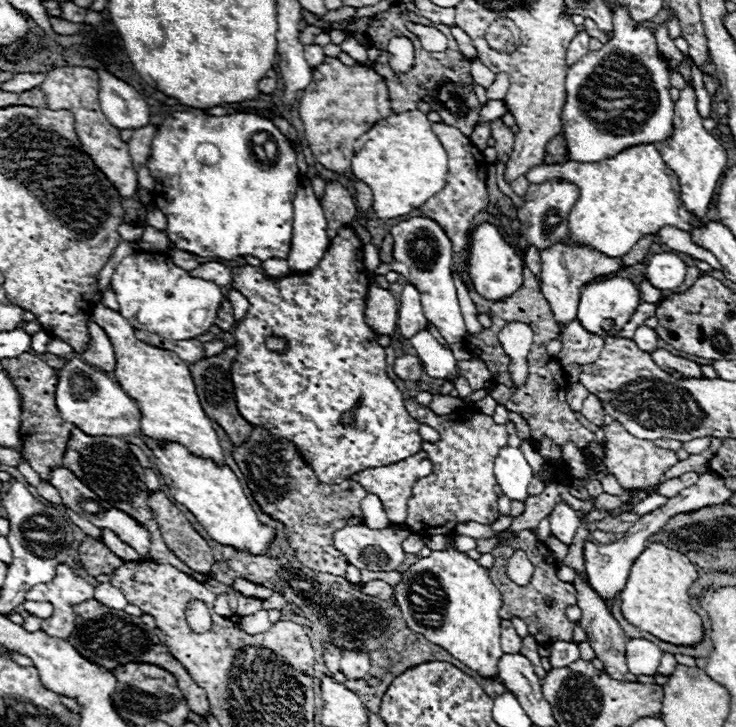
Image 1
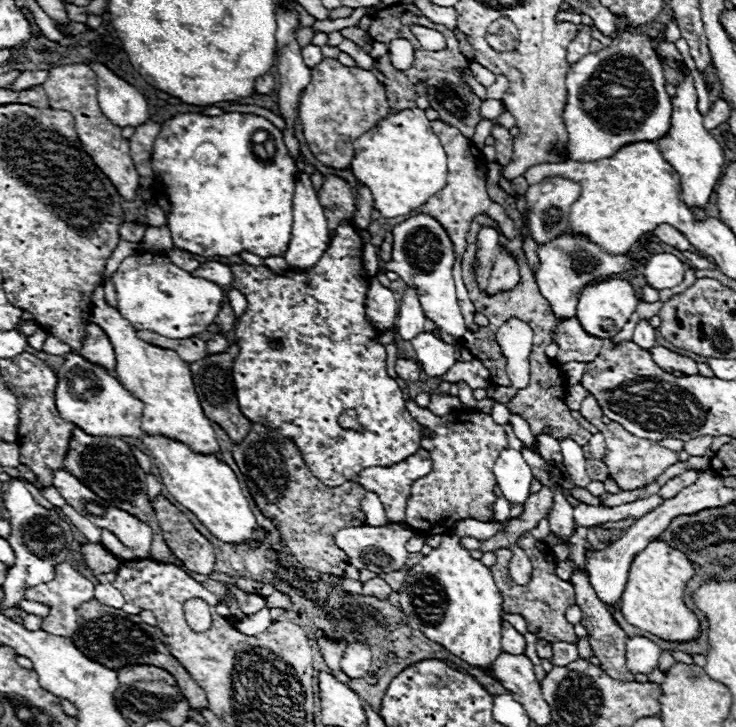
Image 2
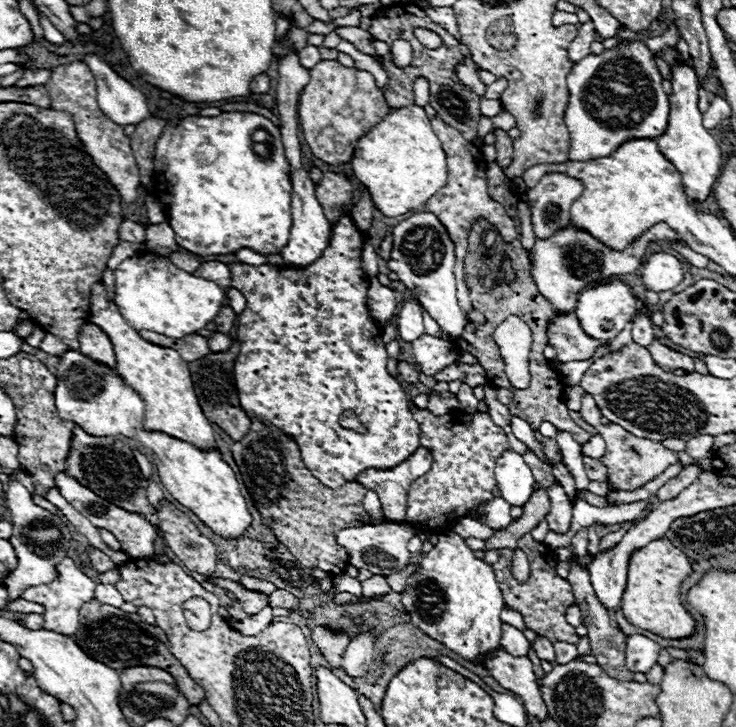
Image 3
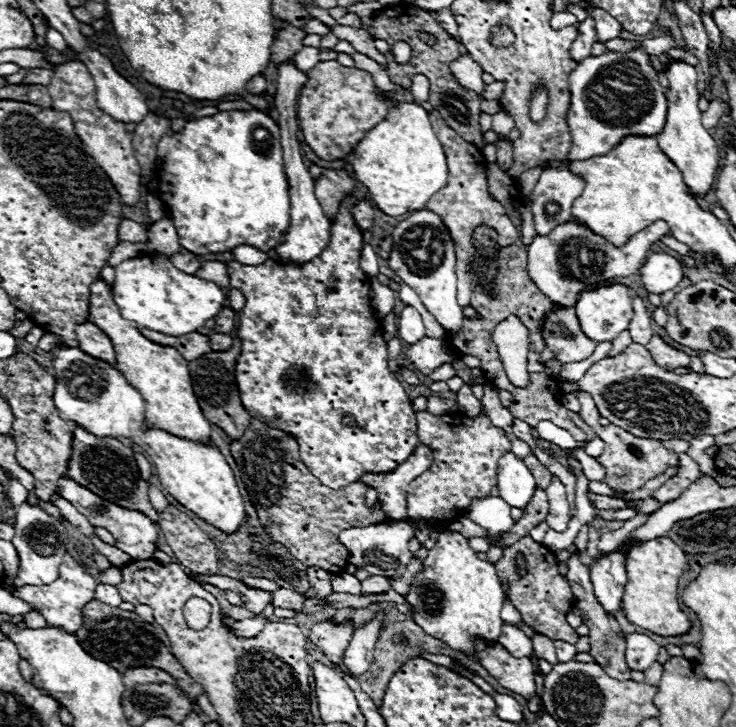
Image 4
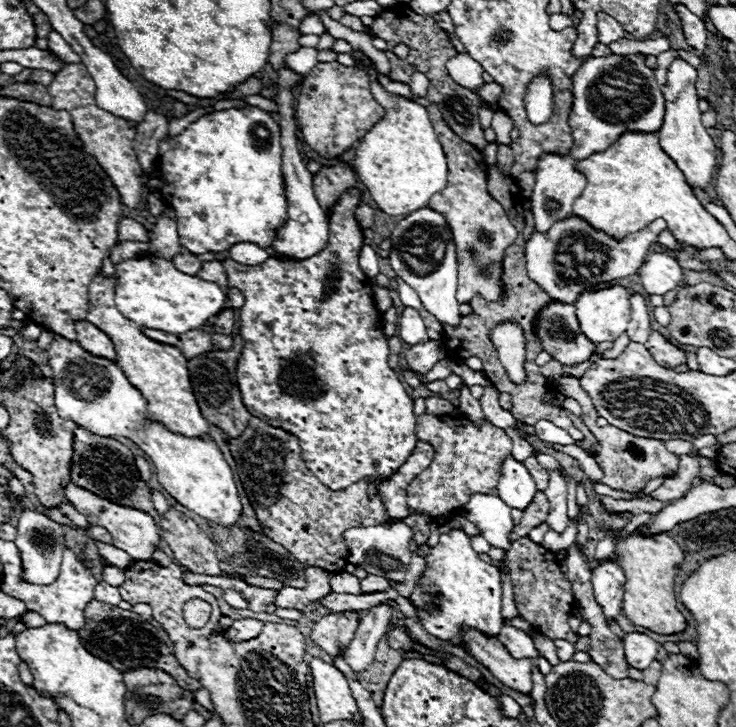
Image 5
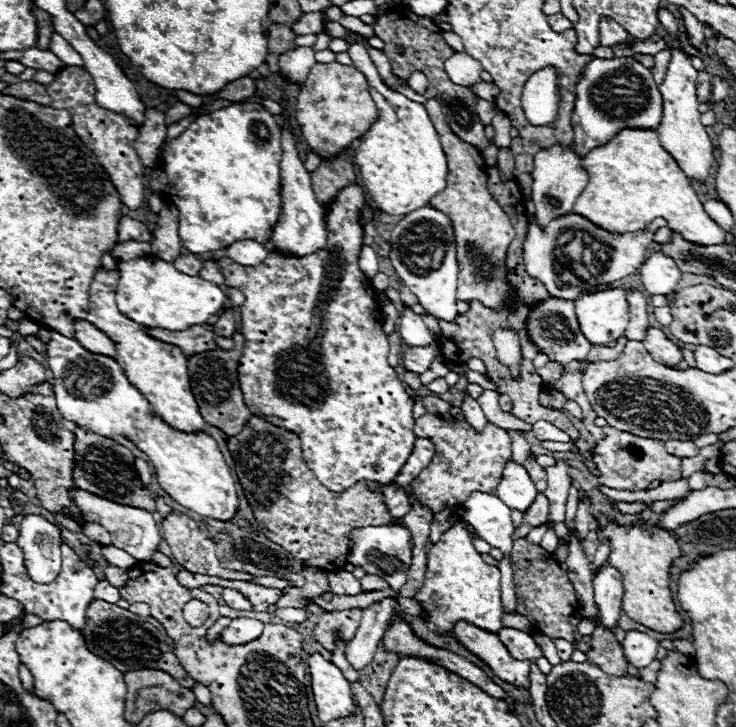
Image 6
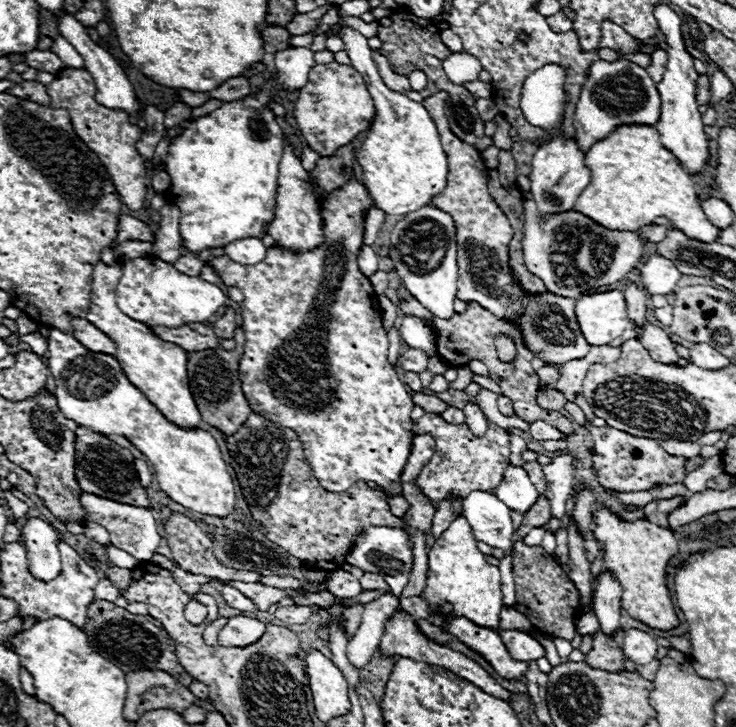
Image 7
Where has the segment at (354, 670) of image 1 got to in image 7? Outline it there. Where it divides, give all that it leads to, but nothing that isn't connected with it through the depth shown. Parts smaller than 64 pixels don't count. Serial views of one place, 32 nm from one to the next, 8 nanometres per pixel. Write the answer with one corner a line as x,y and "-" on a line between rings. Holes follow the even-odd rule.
384,594
364,608
360,628
356,630
354,638
348,642
346,648
346,656
352,666
362,668
372,660
374,652
378,650
380,638
384,634
386,620
396,610
398,610
398,596
394,594

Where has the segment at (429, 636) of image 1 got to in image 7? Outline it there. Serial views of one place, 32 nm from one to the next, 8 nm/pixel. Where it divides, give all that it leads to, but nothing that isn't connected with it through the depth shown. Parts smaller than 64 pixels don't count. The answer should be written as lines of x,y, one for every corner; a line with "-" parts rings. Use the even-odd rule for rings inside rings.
458,516
448,530
442,532
442,536
434,542
434,546
428,550
428,574
426,574
426,588
420,594
428,602
432,610
438,606
450,604
452,610
448,614
436,614
438,620
444,618
456,618
464,616
470,622
498,630
500,626
500,610
502,610
502,592
500,592
500,570
498,566
492,566
484,560
484,554
476,548
474,534
464,520
464,516

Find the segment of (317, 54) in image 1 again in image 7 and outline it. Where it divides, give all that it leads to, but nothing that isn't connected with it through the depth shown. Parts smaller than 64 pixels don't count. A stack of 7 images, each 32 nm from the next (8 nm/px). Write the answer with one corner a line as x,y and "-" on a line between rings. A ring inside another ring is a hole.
288,48
276,54
276,86
280,90
302,88
308,80
308,72
314,66
314,52
310,48

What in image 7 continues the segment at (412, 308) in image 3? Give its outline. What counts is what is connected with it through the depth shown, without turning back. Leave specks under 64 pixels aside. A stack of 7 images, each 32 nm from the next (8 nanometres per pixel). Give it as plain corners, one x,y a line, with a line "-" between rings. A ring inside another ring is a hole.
406,314
402,318
402,324
398,328
402,340
412,346
412,348
424,348
426,352
434,352
434,334
432,330
422,322
422,318
418,316
412,316
412,314

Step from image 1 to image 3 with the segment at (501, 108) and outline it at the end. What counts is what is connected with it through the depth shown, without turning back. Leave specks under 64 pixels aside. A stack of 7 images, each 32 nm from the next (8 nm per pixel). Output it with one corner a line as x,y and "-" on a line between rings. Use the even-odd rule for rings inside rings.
481,98
480,110
482,115
492,118
503,111
503,106
499,100

